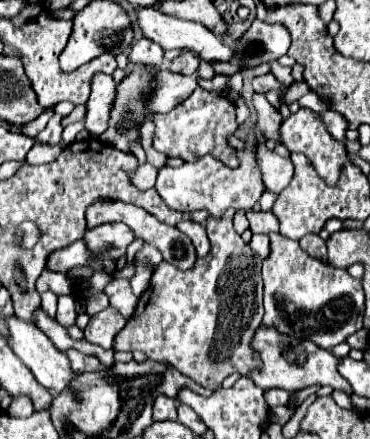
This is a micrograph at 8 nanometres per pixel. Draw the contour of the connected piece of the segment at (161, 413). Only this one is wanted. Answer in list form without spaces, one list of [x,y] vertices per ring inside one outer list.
[[[157,396],[153,406],[153,420],[177,420],[175,400],[169,396]]]

